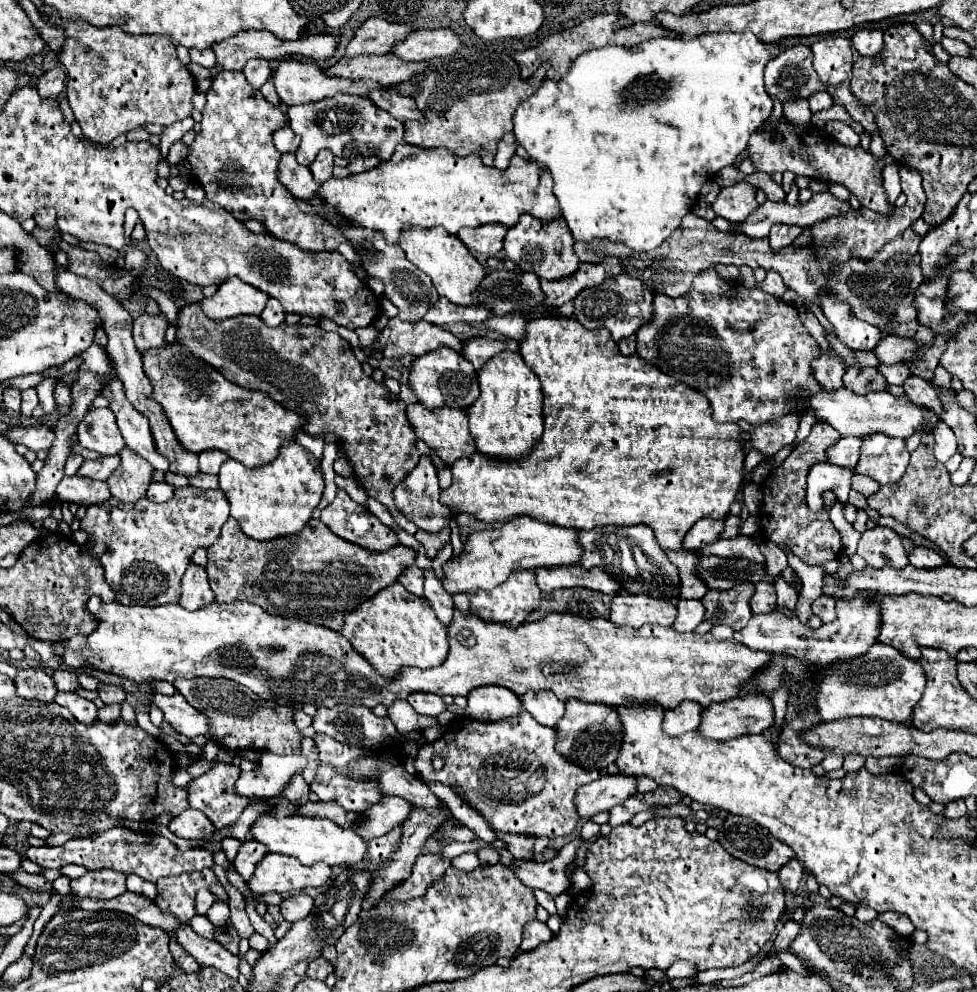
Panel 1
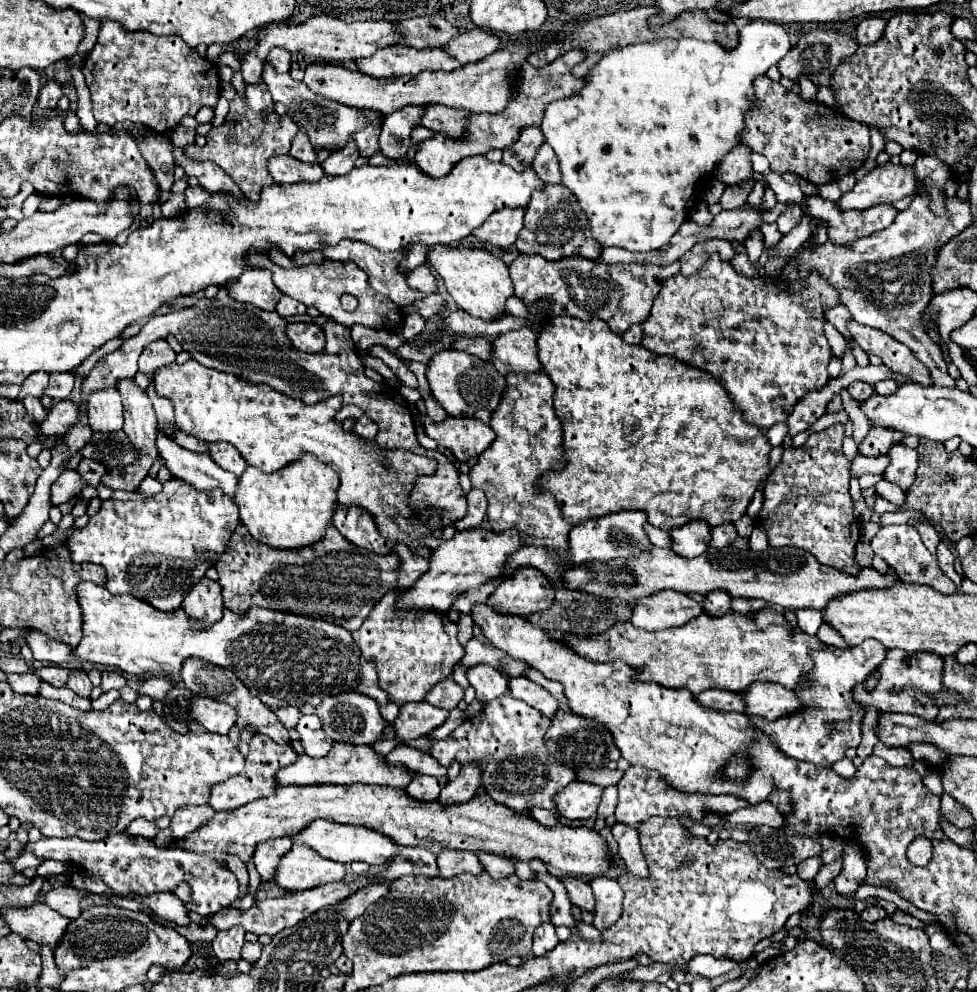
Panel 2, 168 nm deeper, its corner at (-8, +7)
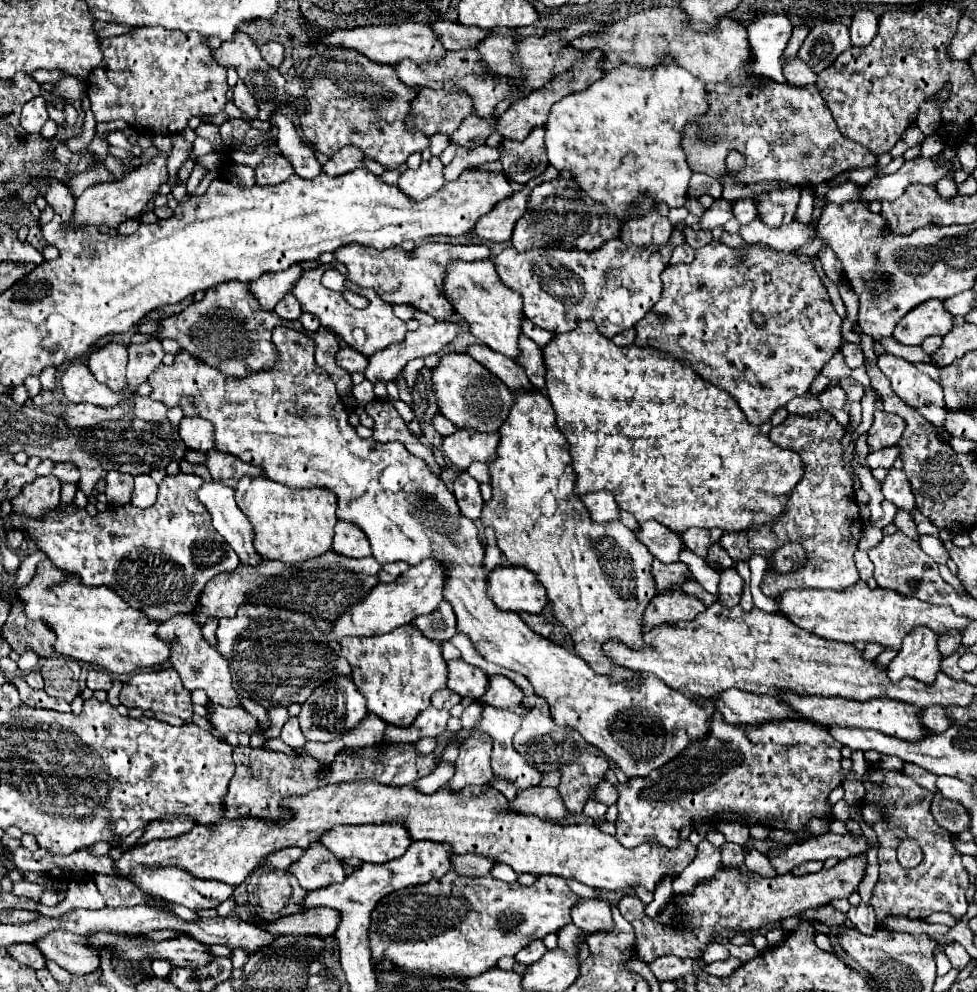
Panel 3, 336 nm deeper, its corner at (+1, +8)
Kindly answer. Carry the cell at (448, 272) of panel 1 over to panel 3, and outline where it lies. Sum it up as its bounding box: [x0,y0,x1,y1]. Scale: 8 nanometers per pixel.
[444,259,522,357]

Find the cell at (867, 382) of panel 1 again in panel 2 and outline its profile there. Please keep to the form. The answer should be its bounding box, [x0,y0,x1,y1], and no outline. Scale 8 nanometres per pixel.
[847,382,873,404]

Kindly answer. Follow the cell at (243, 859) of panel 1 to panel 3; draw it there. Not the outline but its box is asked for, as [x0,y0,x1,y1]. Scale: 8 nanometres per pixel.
[260,847,302,869]

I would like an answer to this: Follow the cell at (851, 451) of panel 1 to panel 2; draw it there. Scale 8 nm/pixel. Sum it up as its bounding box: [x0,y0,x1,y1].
[859,428,905,456]

